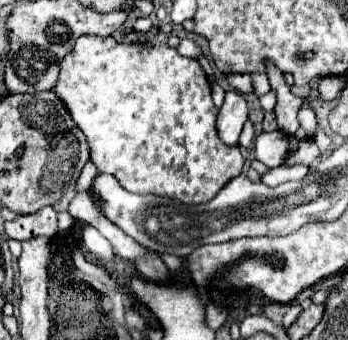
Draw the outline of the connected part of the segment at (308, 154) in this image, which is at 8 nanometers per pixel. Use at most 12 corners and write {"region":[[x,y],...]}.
{"region":[[300,139],[298,149],[288,153],[286,165],[310,167],[318,157],[312,139]]}

